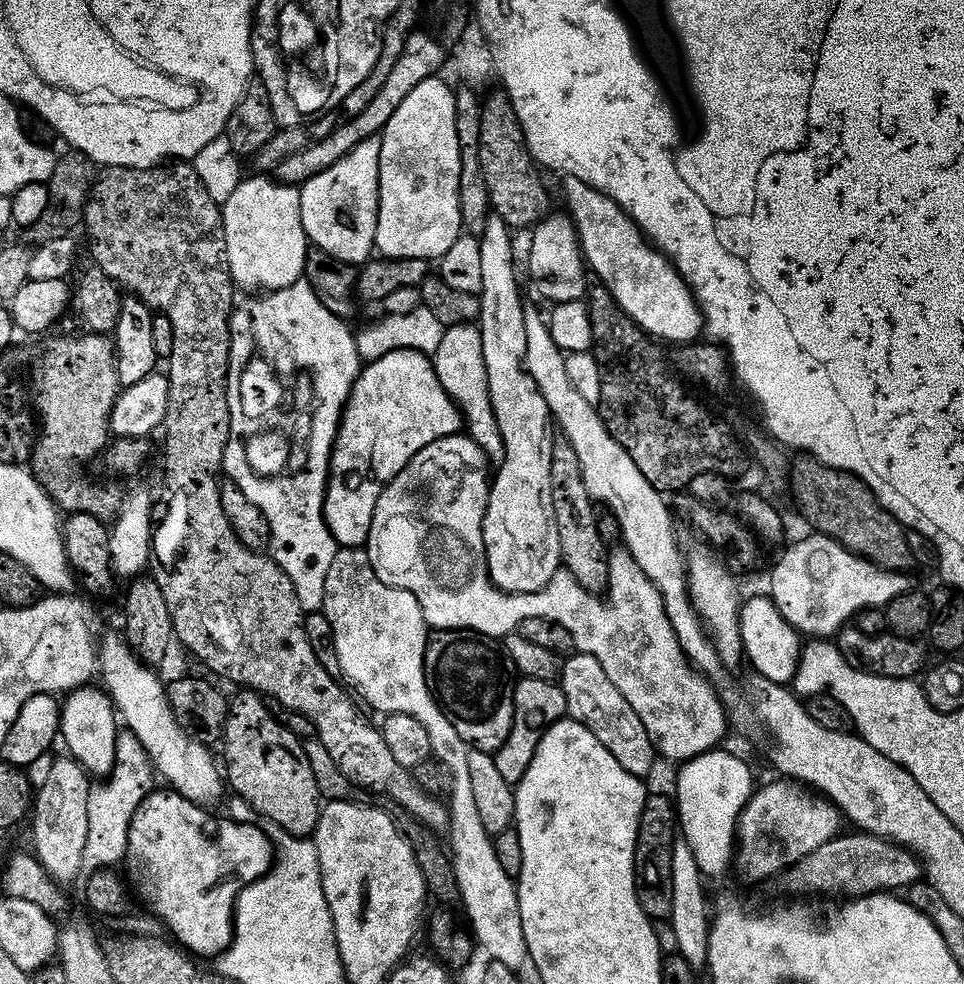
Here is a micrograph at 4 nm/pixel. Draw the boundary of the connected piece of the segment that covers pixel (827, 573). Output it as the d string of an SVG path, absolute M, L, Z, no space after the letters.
M808 534L796 540L772 568L770 597L792 628L808 638L832 638L855 612L888 604L903 592L913 591L907 571L889 572L843 548L829 536Z

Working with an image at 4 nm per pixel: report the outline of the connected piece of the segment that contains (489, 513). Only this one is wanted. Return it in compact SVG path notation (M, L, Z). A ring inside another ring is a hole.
M489 215L486 226L479 236L480 253L482 254L482 290L478 293L480 297L480 315L478 317L478 329L482 344L482 358L485 359L486 379L489 382L489 398L494 418L497 420L498 430L501 431L502 445L505 446L505 457L495 469L494 479L488 489L488 505L484 511L482 522L482 538L484 539L484 557L488 563L488 576L497 588L503 592L537 592L550 582L550 578L561 567L560 543L558 542L558 526L554 526L554 506L550 502L550 462L552 461L552 446L554 443L554 428L550 423L546 398L538 390L534 378L524 368L524 355L526 354L526 324L524 322L525 303L520 302L520 284L516 281L516 264L512 261L512 236L508 224L498 215Z

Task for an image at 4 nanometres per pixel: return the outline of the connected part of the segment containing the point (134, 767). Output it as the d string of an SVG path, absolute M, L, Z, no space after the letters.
M123 731L116 737L115 762L110 773L102 781L93 783L87 794L86 843L83 846L80 869L91 874L112 866L112 862L120 861L127 855L129 824L134 810L151 791L154 770L144 747L135 735Z

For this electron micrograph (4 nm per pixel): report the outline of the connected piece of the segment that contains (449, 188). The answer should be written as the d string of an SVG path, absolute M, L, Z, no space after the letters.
M436 76L426 78L398 102L398 110L390 114L390 122L386 122L383 132L380 133L380 153L378 154L378 222L376 223L375 251L383 259L398 260L408 258L420 258L432 262L444 256L450 246L462 234L460 226L460 207L458 206L458 174L460 173L460 147L458 146L458 130L456 129L456 98L453 89L447 88Z

